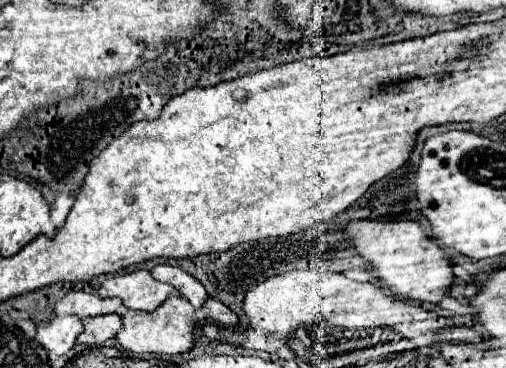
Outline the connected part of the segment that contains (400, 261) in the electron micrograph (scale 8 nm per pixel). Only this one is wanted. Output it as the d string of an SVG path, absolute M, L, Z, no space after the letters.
M352 221L346 229L348 235L352 235L352 245L364 257L376 267L376 273L380 277L380 283L388 287L396 297L412 299L412 301L428 301L428 303L440 303L450 287L454 285L454 273L452 273L452 259L450 255L438 247L420 227L418 221Z

